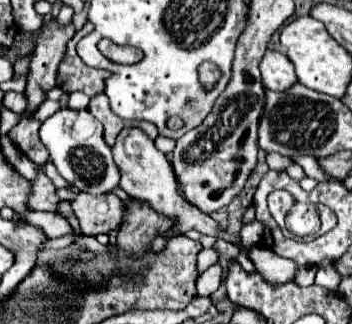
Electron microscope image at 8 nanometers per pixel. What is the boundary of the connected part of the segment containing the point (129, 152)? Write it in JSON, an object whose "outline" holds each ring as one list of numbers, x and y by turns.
{"outline":[[125,129,123,133,119,133,117,143,113,145,113,159,115,159,117,167,121,169,119,187,129,197,147,203,159,215,165,215,175,223,171,227,171,235,167,235,163,239,155,239,155,243,151,245,149,251,161,251,173,235,185,235,189,231,199,231,199,233,211,235,211,237,225,237,227,241,235,241,239,245,239,237,233,237,227,231,219,231,217,223,209,215,205,215,203,211,199,211,197,207,193,207,191,203,187,203,185,199,179,197,177,179,171,171,171,163,167,161,167,157,153,145,153,141,141,129]]}

